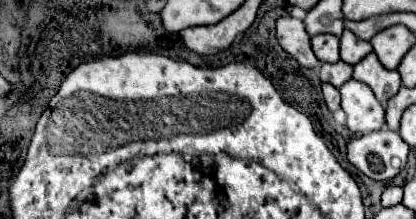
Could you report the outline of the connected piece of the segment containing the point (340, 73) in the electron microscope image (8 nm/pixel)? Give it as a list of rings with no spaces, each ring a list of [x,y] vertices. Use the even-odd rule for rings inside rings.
[[[323,62],[321,64],[321,80],[323,82],[329,82],[333,86],[341,86],[345,84],[353,74],[353,66],[347,64],[347,62],[335,62],[335,64],[329,64],[329,62]]]

